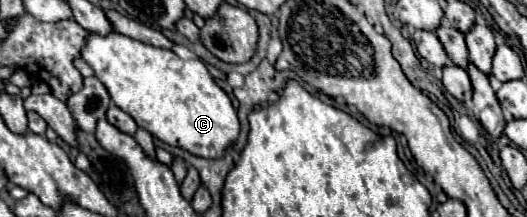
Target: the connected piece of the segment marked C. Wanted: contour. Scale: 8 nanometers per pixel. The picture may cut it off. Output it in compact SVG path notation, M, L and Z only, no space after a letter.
M90 32L82 58L108 88L112 102L158 140L200 158L222 158L238 140L240 122L232 100L210 76L202 60L180 60L172 50L154 48L120 32L98 36Z

